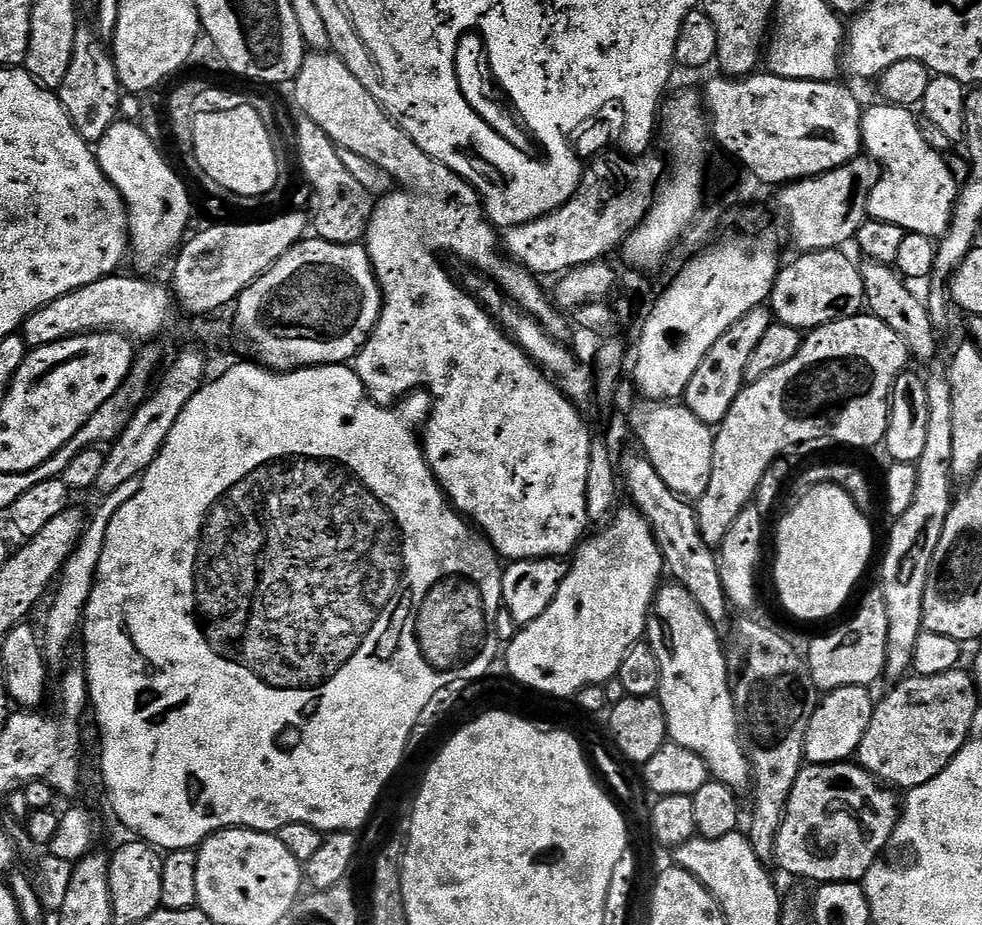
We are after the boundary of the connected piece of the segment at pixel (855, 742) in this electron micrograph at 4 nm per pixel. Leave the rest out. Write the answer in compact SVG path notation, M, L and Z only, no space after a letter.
M846 686L827 693L817 703L804 743L804 759L808 764L839 764L851 761L859 753L862 734L870 726L874 707L870 693L868 688Z

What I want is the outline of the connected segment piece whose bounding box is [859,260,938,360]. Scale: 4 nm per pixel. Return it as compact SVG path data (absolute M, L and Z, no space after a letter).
M864 260L859 265L864 283L864 302L867 311L877 316L898 338L906 342L909 353L920 360L932 360L936 356L936 336L938 330L932 325L932 319L928 313L928 305L911 292L909 285L889 265L879 264L873 260Z

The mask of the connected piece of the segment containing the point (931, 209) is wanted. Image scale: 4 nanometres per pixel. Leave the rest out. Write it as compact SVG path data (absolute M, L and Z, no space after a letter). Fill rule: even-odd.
M875 103L863 109L860 139L873 161L888 160L888 165L868 189L867 215L874 220L890 222L904 233L933 238L944 236L952 221L958 180L952 177L944 156L926 144L922 138L921 121L916 121L909 109L899 108L897 104Z

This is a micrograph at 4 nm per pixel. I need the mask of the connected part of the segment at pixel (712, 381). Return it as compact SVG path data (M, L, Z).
M761 306L750 310L742 314L742 318L738 318L738 322L734 322L734 326L730 326L730 330L726 330L726 334L722 334L722 338L718 338L718 342L710 346L710 350L706 350L706 358L702 358L698 370L694 370L694 378L690 378L690 386L686 386L682 397L684 405L694 410L694 414L698 414L702 422L719 426L724 421L730 406L734 406L734 398L738 398L738 394L744 389L746 361L773 322L771 307Z

